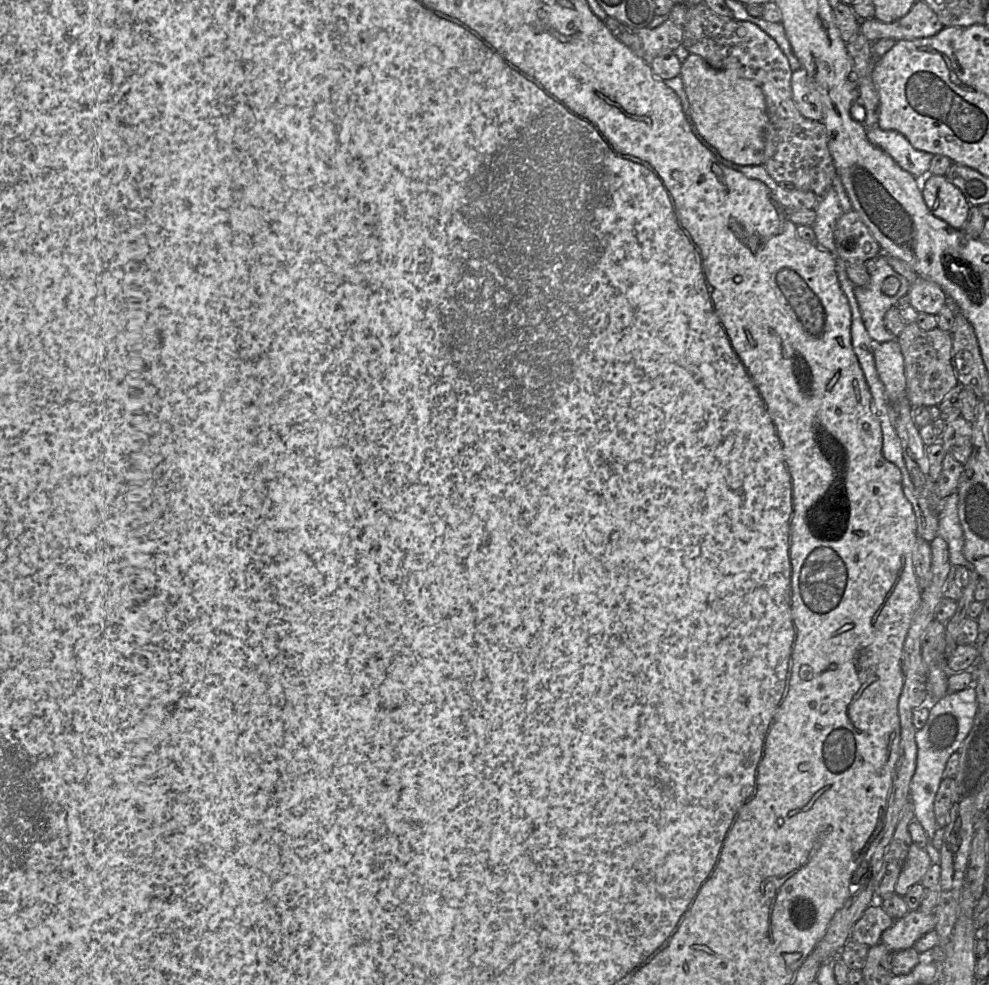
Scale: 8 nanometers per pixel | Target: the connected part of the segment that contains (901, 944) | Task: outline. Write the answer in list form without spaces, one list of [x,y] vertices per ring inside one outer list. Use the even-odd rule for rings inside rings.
[[[918,909],[909,911],[904,917],[894,920],[893,925],[882,933],[880,943],[891,952],[913,947],[927,932],[935,929],[935,913],[924,913]]]

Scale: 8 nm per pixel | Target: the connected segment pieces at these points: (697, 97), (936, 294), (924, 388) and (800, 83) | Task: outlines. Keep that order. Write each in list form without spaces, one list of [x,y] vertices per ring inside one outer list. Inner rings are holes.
[[[694,53],[681,64],[680,76],[692,121],[702,138],[732,163],[762,165],[767,111],[764,94],[756,83],[744,78],[741,70],[715,69]]]
[[[919,277],[910,285],[907,295],[910,305],[919,313],[938,315],[941,309],[948,304],[948,297],[936,283]]]
[[[912,323],[905,326],[896,340],[904,358],[906,393],[911,405],[938,406],[951,390],[959,386],[951,363],[951,333],[939,327],[924,331],[916,323]]]
[[[802,66],[792,72],[791,89],[793,101],[799,112],[810,120],[822,121],[823,107],[820,95]]]

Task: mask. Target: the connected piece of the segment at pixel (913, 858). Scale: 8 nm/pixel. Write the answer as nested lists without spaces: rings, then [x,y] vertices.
[[[912,843],[896,882],[895,893],[904,897],[911,886],[921,882],[931,864],[926,849]]]

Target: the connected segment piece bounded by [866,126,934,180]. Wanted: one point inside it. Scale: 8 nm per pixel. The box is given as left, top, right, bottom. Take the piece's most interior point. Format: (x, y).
(917, 162)

